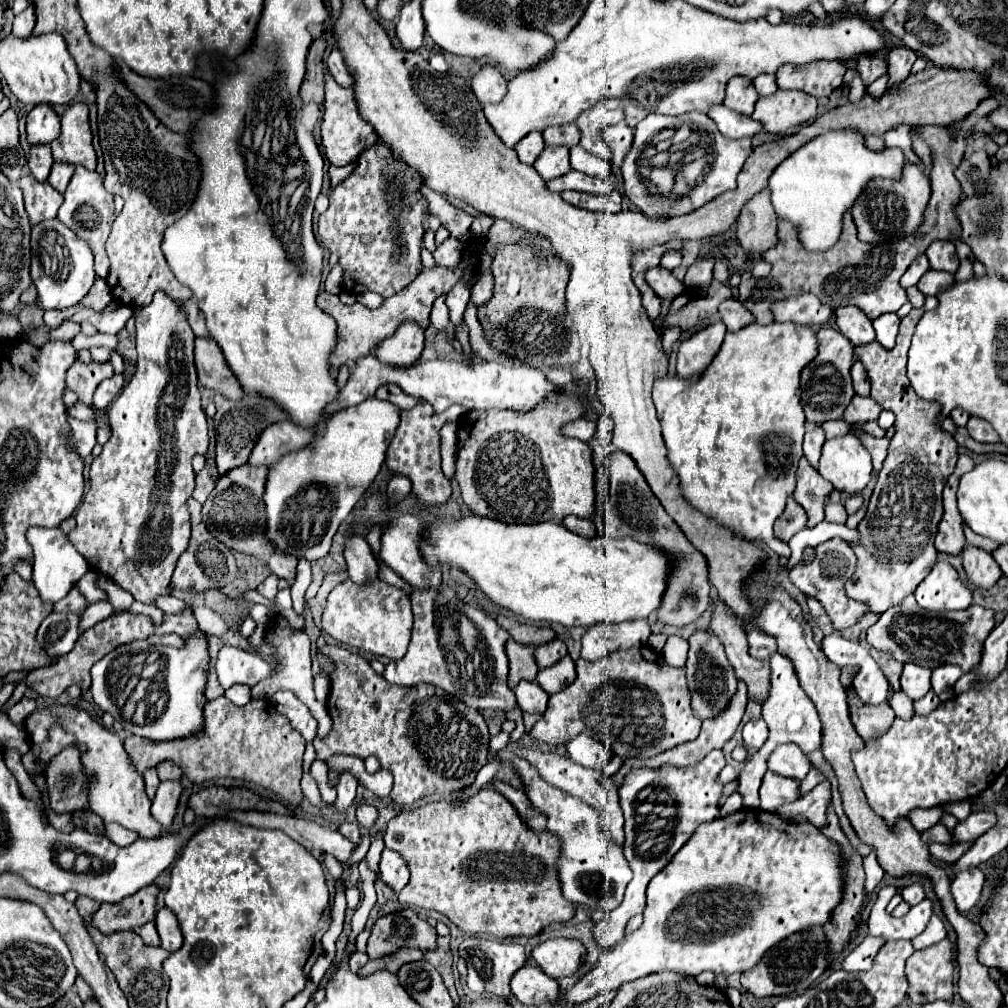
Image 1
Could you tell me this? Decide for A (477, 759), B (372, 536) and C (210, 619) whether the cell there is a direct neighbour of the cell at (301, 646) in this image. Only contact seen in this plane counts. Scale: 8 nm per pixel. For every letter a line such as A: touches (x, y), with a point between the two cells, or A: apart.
A: touches (331, 722)
B: apart
C: apart

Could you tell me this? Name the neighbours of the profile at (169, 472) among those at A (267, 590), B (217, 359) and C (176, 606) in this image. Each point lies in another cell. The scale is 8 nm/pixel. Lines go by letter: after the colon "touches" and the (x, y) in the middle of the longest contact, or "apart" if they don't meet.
A: apart
B: touches (195, 364)
C: touches (158, 596)

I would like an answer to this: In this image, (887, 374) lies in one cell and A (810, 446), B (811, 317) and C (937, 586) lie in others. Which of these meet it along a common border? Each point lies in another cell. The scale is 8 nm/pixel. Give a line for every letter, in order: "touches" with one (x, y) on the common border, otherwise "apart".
A: apart
B: apart
C: touches (926, 576)

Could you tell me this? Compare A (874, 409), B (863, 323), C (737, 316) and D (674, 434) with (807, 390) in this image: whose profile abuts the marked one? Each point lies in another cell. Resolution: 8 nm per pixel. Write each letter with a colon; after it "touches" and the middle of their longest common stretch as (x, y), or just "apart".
A: touches (847, 405)
B: touches (846, 337)
C: apart
D: touches (800, 376)

